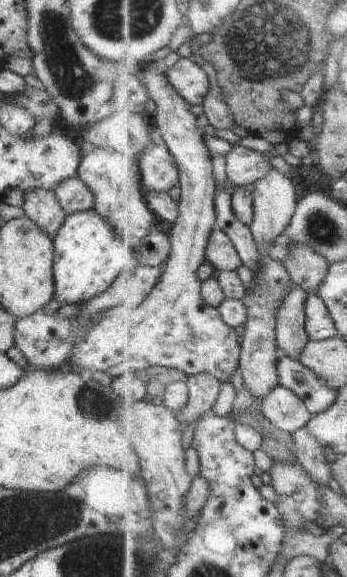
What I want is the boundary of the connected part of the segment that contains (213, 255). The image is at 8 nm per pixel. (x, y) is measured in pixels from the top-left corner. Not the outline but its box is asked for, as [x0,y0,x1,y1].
[206,228,242,271]

